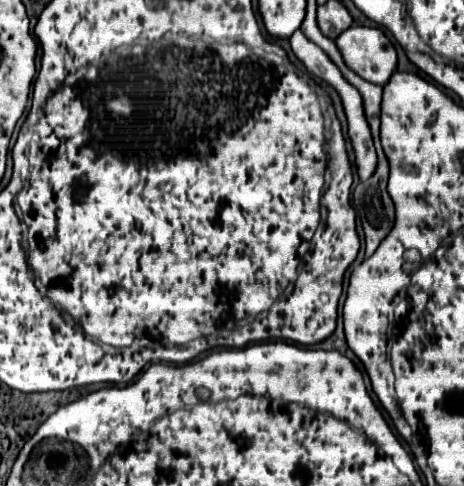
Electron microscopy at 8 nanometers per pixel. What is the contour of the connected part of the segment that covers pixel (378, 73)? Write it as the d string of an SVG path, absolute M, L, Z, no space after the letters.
M350 26L336 38L336 46L348 68L372 84L384 86L396 70L396 50L380 28Z

